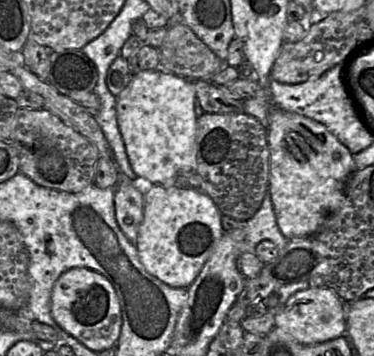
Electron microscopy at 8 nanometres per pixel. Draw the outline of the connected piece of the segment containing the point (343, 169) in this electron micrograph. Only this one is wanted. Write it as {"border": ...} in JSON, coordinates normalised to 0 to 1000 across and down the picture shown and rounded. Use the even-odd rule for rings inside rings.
{"border":[[[722,247],[709,250],[709,258],[725,292],[717,354],[722,427],[719,545],[738,624],[751,654],[770,674],[834,663],[920,573],[922,528],[933,500],[952,480],[944,433],[869,351],[733,298],[722,275]]]}

